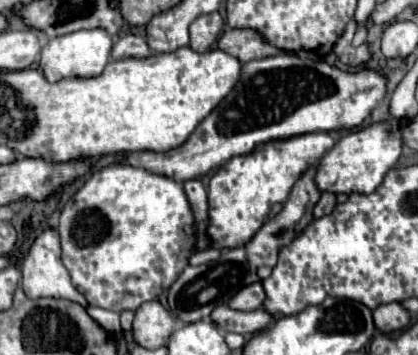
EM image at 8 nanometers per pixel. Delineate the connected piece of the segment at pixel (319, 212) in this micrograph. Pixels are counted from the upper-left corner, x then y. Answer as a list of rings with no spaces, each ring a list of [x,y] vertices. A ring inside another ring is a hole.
[[[323,193],[321,199],[317,201],[317,205],[313,207],[313,219],[319,219],[323,215],[329,215],[335,207],[335,195],[333,193]]]

